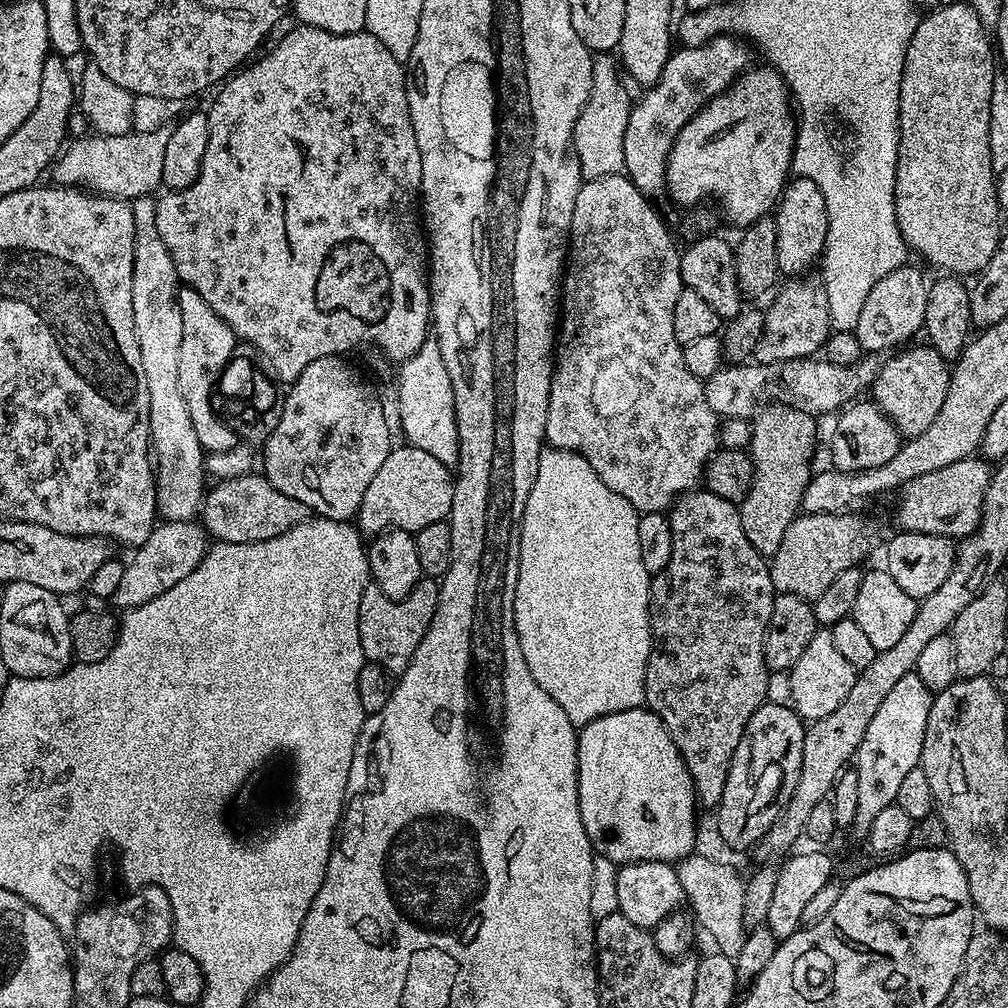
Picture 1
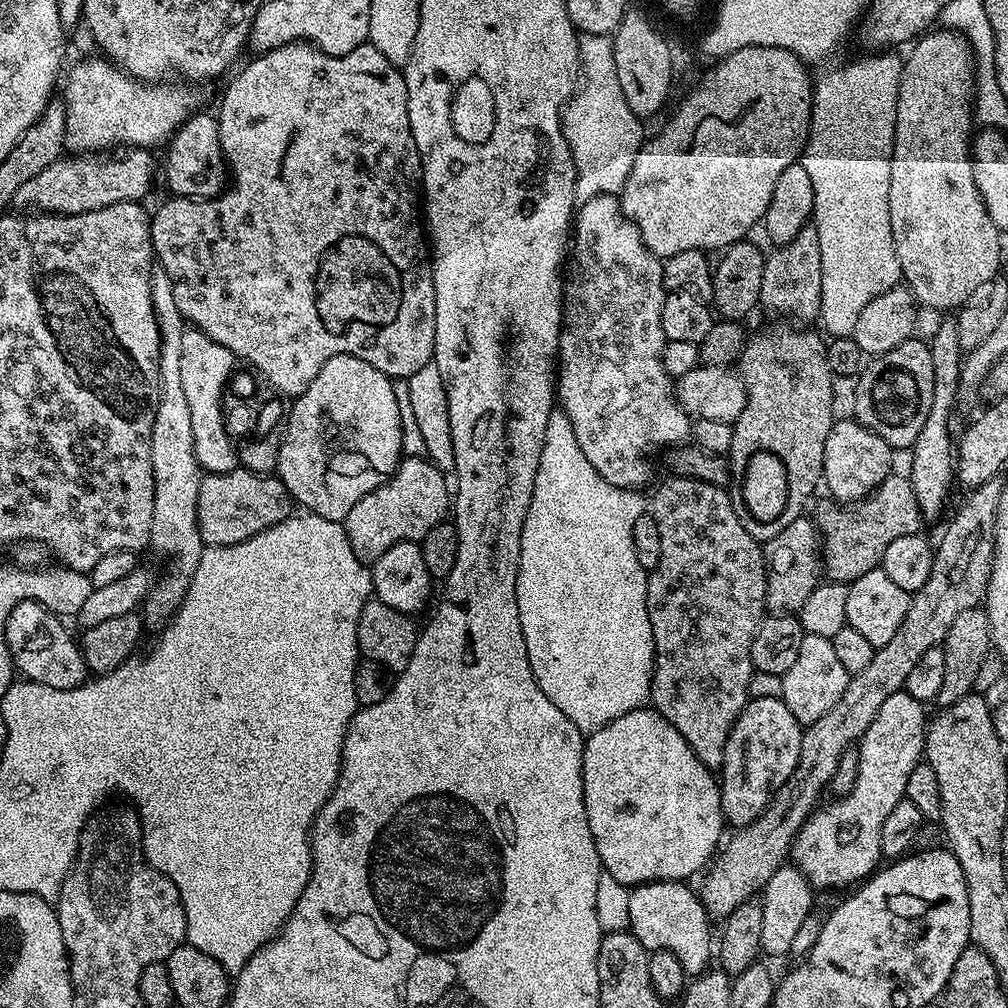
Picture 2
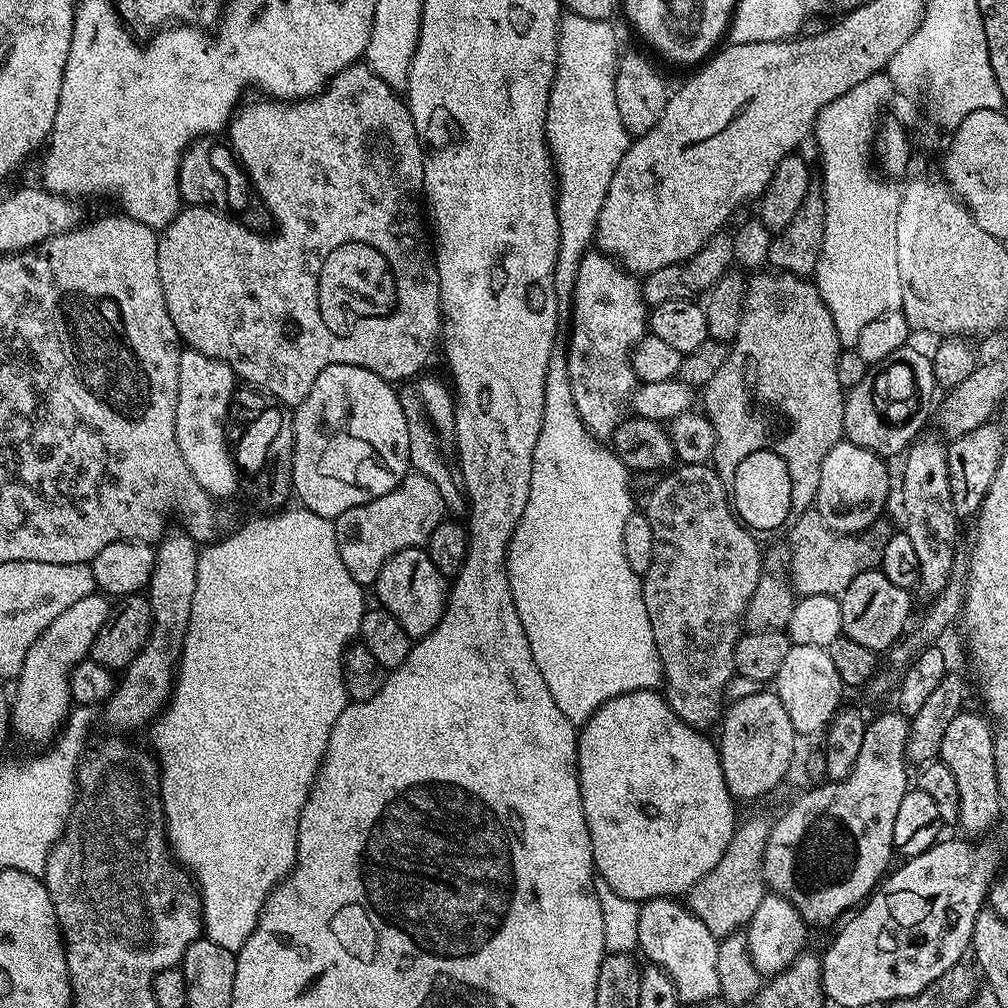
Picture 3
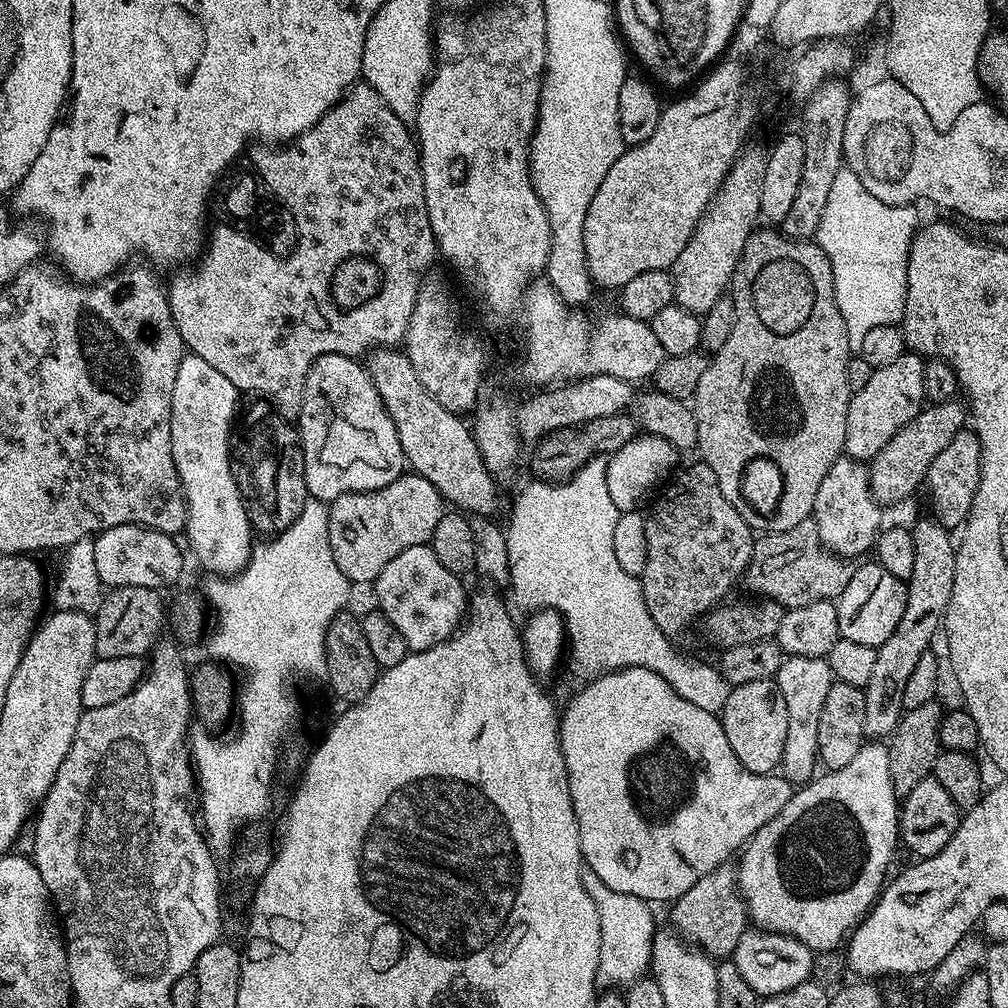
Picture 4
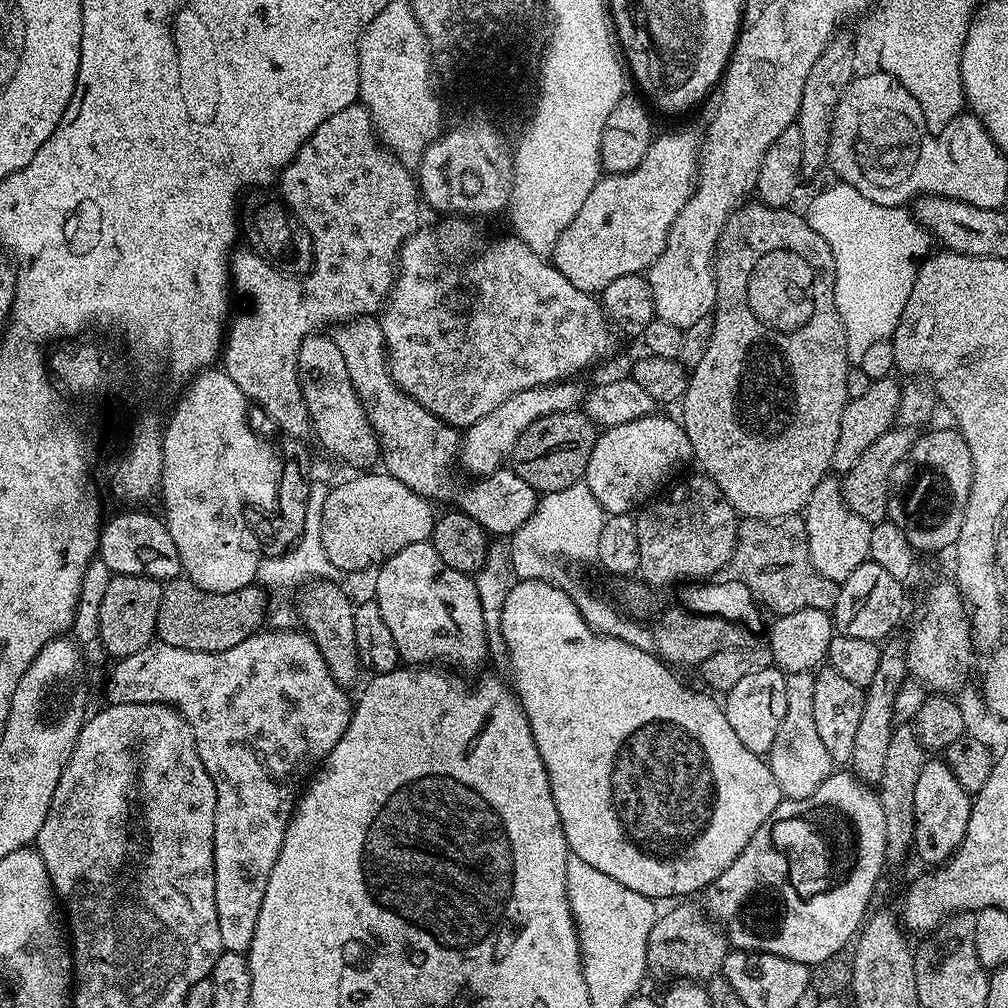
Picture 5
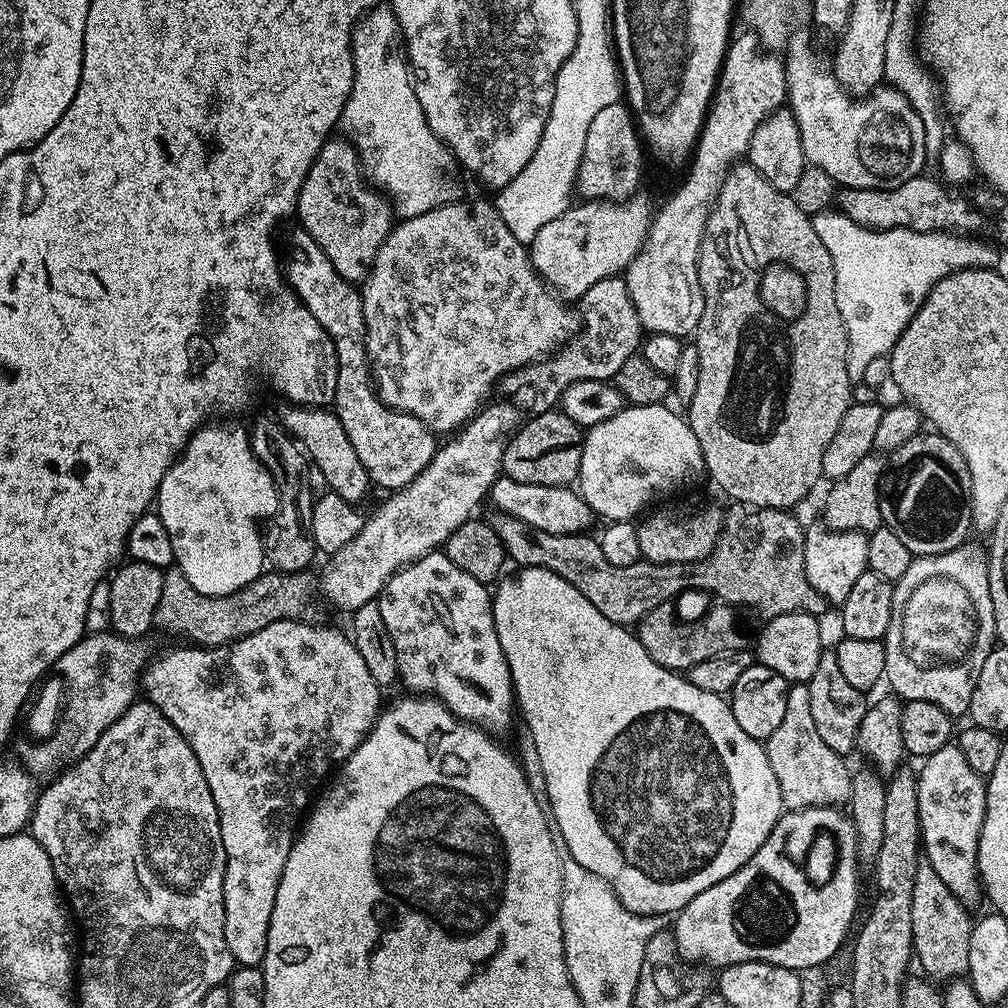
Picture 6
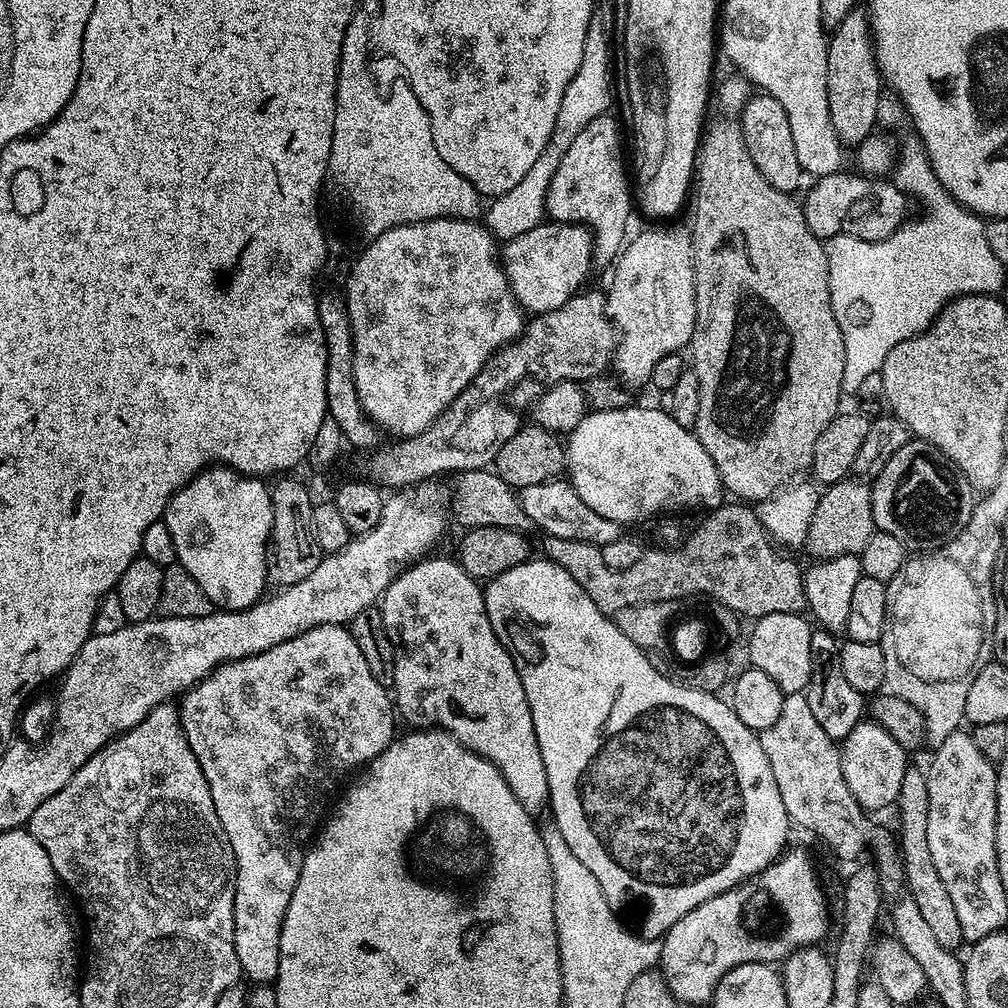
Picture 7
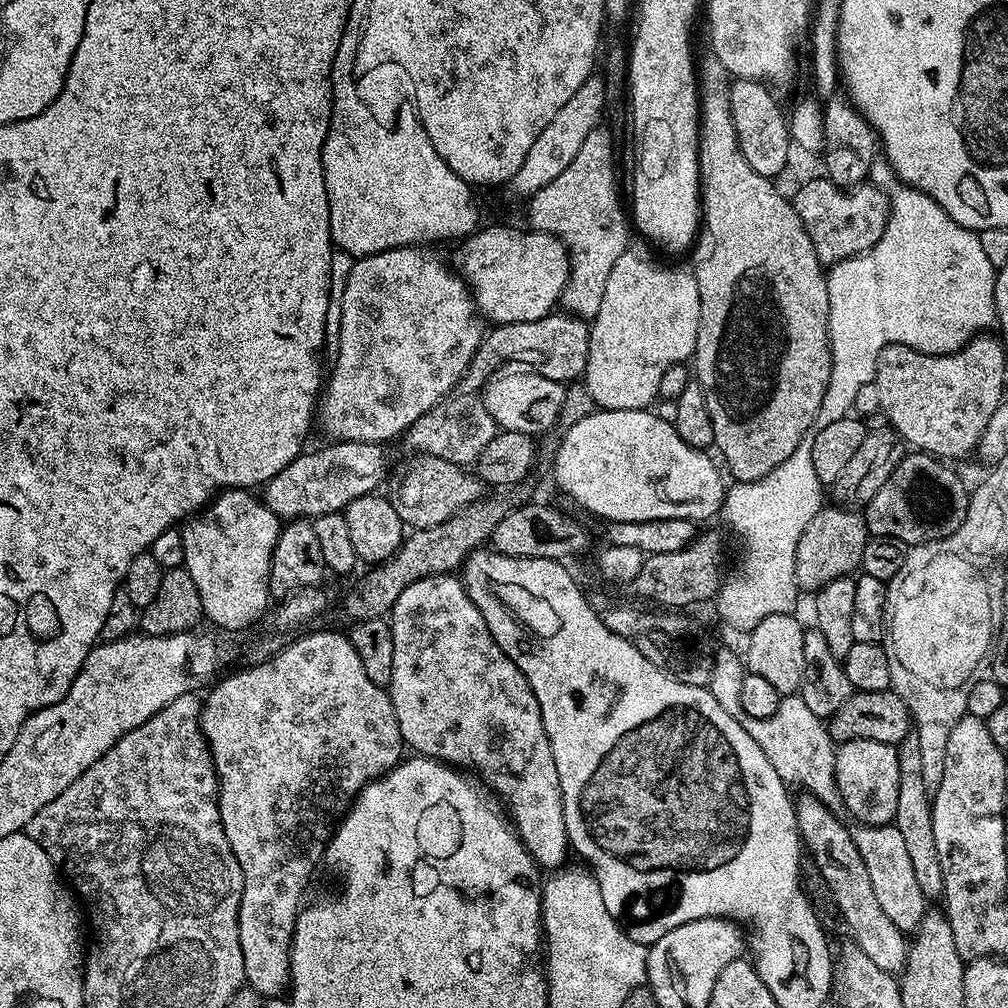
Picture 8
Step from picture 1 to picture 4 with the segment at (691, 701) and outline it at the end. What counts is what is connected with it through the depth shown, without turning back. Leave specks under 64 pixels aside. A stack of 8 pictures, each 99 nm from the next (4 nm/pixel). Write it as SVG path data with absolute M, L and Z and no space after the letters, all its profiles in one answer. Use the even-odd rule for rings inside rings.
M702 462L695 463L690 465L676 481L673 479L667 485L669 488L653 502L652 509L647 509L644 518L646 522L646 570L640 576L640 585L646 598L646 610L650 610L650 618L654 618L658 630L662 630L664 635L669 638L677 638L676 636L682 635L696 619L697 623L701 618L712 612L714 608L723 605L731 597L728 595L731 594L732 587L736 583L738 585L741 583L744 572L748 569L748 563L752 557L754 530L744 521L742 514L738 514L738 510L734 510L734 506L730 506L730 502L726 502L726 494L722 494L722 486L718 486L718 478L714 478L714 470L710 470L710 466L706 466Z

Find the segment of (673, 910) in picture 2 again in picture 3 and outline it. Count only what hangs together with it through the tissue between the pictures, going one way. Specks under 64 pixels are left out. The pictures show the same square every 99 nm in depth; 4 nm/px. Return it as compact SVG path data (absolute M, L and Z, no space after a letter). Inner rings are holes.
M659 896L653 900L645 900L640 904L638 914L638 948L644 951L645 961L656 964L670 974L674 988L678 990L681 1005L696 1004L703 1006L707 1000L714 1000L720 996L718 986L718 946L720 940L710 930L706 930L704 923L688 909L687 903L671 896Z

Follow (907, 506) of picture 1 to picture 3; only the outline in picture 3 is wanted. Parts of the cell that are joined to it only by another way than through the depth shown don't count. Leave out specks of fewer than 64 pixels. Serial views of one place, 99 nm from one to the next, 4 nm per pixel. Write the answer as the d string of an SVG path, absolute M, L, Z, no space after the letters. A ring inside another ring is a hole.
M814 510L803 512L798 522L794 522L786 532L789 544L787 547L790 549L792 591L797 597L826 594L839 598L846 586L850 586L850 582L858 578L858 574L879 569L882 550L886 550L886 542L890 542L894 531L893 525L888 525L886 521L887 519L881 518L875 520L865 532L845 534L830 530L822 514Z

